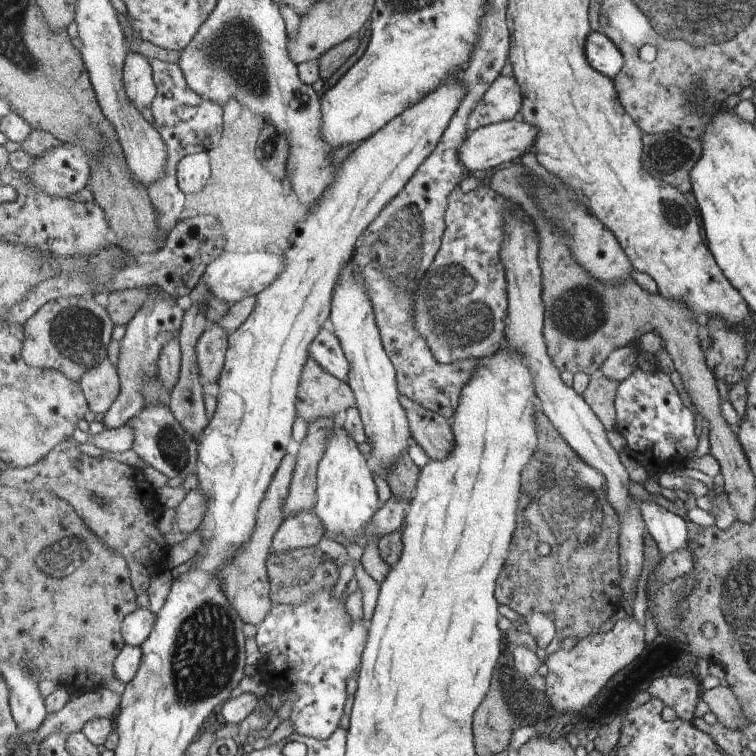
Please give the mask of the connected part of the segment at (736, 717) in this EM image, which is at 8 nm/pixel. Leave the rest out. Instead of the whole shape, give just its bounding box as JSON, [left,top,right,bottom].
[701,685,746,730]

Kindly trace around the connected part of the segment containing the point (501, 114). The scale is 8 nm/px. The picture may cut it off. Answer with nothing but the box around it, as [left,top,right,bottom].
[468,76,524,134]

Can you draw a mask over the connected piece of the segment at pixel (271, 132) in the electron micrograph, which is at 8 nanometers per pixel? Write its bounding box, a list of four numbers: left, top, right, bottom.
[256,123,290,180]

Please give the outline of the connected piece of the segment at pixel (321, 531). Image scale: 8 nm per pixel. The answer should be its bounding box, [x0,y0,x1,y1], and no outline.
[272,510,327,553]

